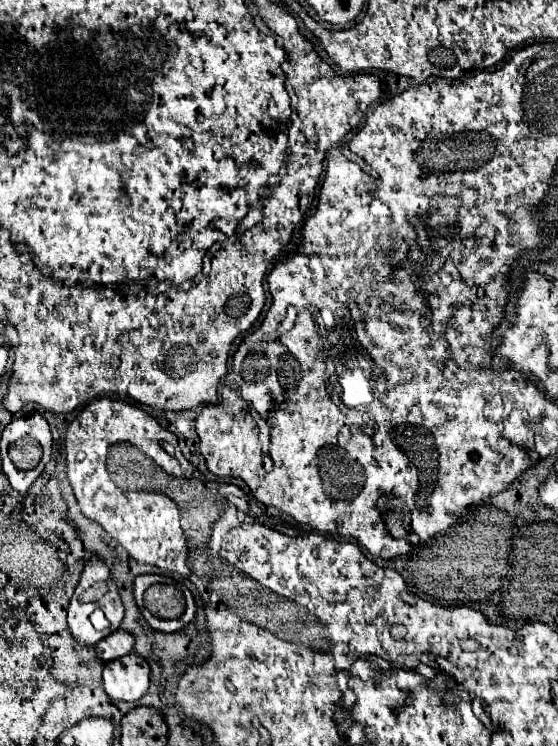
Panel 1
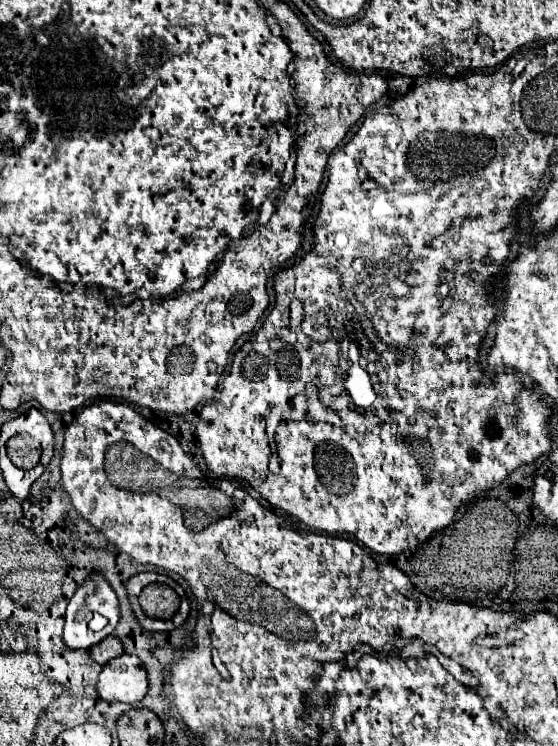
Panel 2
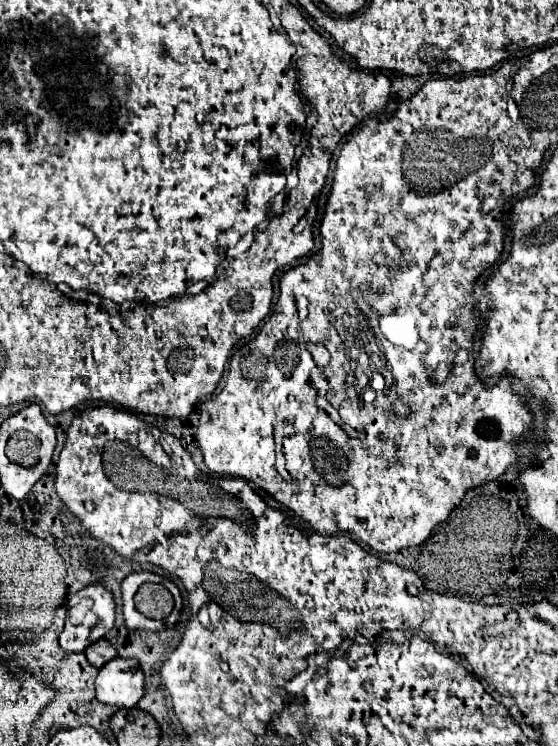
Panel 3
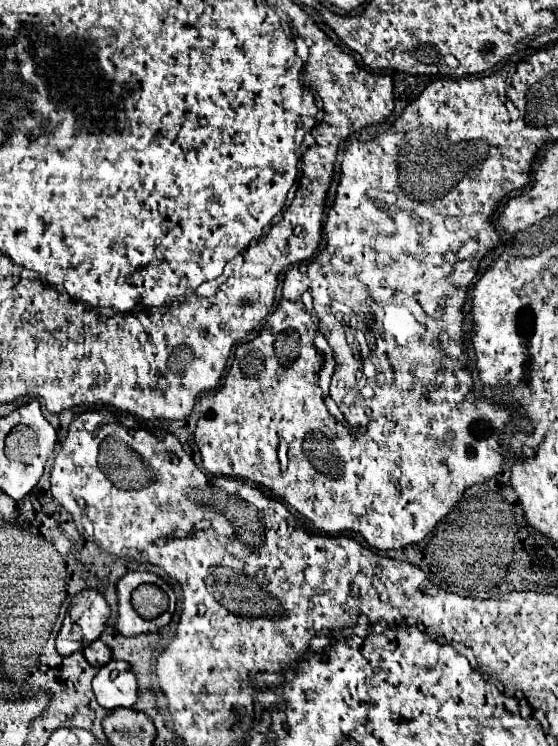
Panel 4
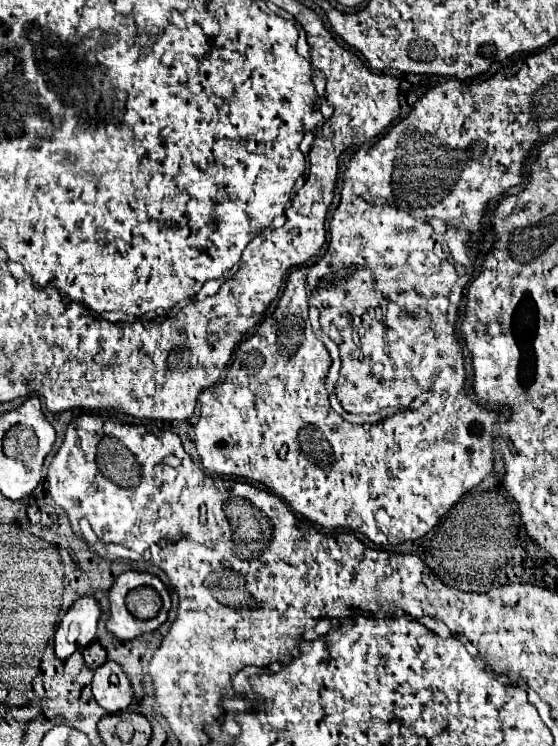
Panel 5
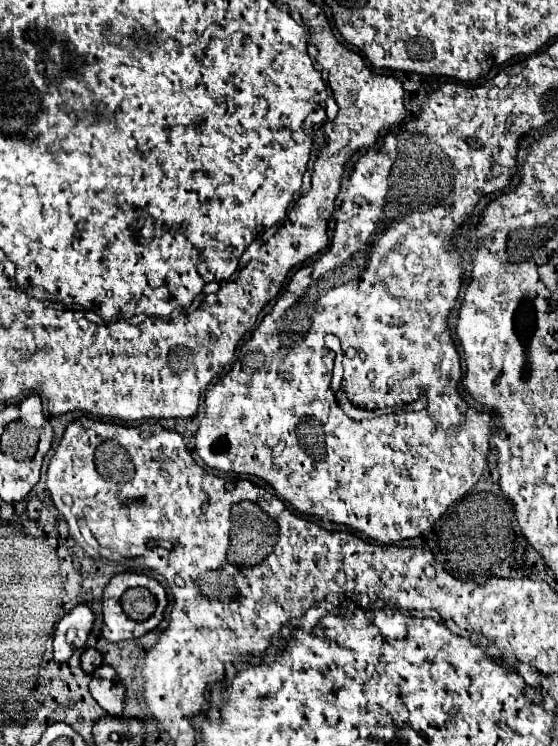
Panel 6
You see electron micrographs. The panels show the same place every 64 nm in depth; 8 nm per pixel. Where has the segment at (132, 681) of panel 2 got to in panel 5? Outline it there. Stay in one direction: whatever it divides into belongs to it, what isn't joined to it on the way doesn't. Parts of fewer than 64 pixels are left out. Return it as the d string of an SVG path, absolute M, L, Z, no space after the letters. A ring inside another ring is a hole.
M106 662L94 672L92 692L106 712L124 712L132 702L130 680L120 674L124 672L114 662Z

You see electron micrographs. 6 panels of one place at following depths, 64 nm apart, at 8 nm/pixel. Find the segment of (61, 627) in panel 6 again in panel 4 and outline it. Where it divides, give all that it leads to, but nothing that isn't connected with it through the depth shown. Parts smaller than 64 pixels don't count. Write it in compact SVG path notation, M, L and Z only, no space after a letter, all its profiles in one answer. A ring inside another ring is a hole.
M94 590L80 592L72 604L72 610L82 610L78 618L64 618L64 624L56 638L56 650L60 656L70 656L76 650L84 650L88 644L92 644L100 632L104 630L104 624L108 622L110 608L102 594Z

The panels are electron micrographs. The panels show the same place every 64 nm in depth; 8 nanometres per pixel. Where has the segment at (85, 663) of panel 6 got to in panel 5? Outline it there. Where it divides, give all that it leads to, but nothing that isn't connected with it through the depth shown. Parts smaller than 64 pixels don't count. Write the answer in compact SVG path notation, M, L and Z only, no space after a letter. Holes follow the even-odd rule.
M92 642L88 648L84 648L82 656L84 656L84 662L88 664L88 668L92 668L92 670L100 668L100 664L106 662L106 650L98 642Z

